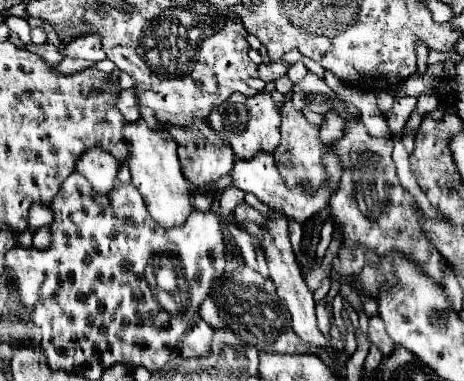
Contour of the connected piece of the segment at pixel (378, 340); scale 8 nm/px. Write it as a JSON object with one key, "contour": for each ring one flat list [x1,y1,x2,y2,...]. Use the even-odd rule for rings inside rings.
{"contour":[[370,318,368,336,370,336,370,342,372,342,384,356,390,356,390,354,392,354,394,342,390,340,390,336,386,336,386,330,384,330,384,324,382,324,380,318]]}

